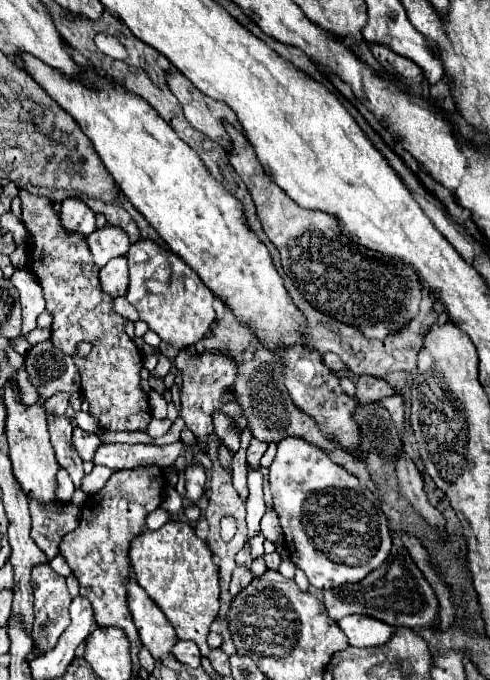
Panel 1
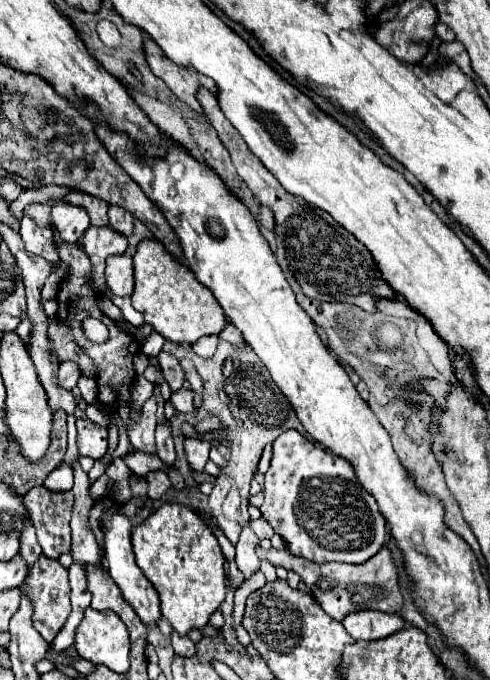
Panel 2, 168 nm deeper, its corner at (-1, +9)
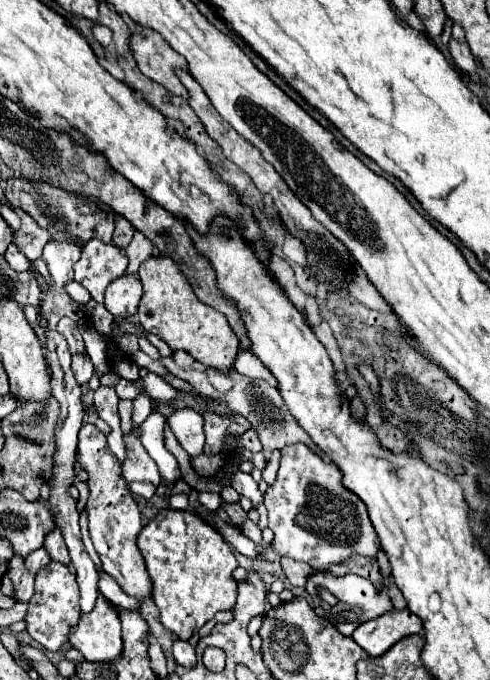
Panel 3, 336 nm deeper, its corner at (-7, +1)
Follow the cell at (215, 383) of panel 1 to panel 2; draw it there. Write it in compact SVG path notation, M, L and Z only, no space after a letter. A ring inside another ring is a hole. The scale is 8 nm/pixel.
M179 389L175 393L171 393L171 405L181 411L181 413L189 413L189 411L195 411L193 407L193 391L189 389Z

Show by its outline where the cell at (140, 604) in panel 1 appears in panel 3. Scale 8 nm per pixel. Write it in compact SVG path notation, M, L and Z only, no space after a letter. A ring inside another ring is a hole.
M91 423L83 425L79 433L79 467L89 473L89 533L101 557L103 569L119 583L125 593L135 597L139 603L151 599L151 579L147 575L141 551L135 543L139 531L143 529L141 513L131 497L129 485L121 479L121 465L109 451L105 435Z

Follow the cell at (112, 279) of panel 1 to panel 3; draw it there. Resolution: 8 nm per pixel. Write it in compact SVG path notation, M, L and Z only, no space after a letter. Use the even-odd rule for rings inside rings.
M121 275L109 283L105 293L105 307L115 317L135 315L143 295L141 281L135 275Z

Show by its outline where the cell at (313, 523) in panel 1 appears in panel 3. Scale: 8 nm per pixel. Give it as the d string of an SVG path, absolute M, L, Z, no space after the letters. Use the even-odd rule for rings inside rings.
M307 445L281 449L281 467L275 483L265 491L269 529L275 533L273 549L295 561L309 563L315 571L341 565L351 555L377 559L381 545L371 525L365 503L343 485L343 473L335 463L323 461Z

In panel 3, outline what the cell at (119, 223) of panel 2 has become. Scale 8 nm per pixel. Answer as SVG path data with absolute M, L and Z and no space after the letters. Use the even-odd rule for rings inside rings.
M117 215L115 217L115 233L113 233L113 245L117 245L117 247L121 247L121 249L125 249L129 243L131 243L131 239L133 239L133 225L125 219L125 217L121 217L121 215Z

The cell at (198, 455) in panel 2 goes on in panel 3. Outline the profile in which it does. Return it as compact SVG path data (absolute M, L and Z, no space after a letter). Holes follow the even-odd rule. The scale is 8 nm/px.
M181 409L175 411L167 421L181 447L189 453L189 457L203 455L203 445L205 445L203 415L195 413L193 409Z

